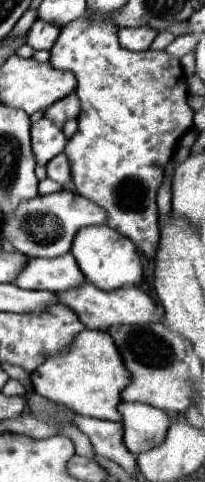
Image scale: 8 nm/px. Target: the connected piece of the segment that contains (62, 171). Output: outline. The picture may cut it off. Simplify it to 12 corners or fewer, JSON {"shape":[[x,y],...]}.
{"shape":[[59,153],[47,163],[47,177],[65,185],[69,159]]}

